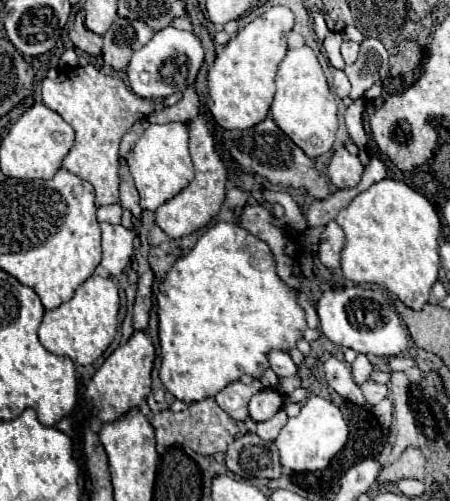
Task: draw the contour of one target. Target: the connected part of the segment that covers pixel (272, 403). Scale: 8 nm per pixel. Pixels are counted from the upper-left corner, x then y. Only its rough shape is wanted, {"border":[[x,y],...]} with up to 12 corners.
{"border":[[263,388],[249,402],[249,416],[265,422],[283,408],[277,388]]}

